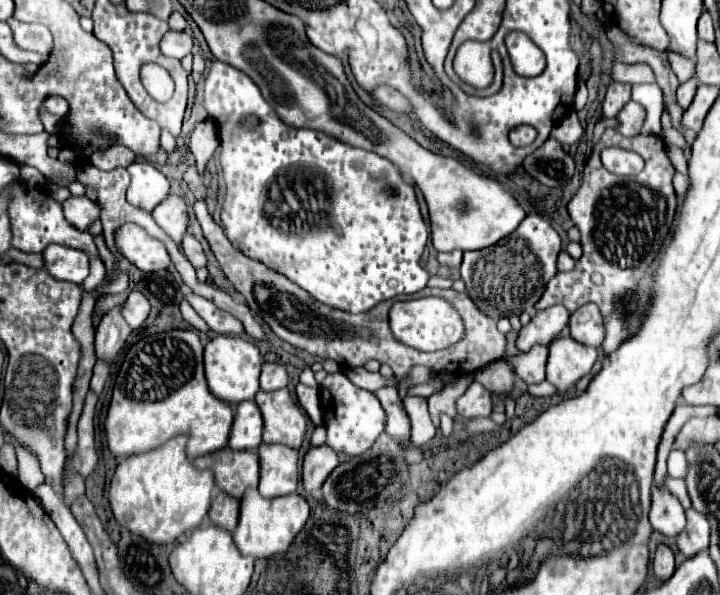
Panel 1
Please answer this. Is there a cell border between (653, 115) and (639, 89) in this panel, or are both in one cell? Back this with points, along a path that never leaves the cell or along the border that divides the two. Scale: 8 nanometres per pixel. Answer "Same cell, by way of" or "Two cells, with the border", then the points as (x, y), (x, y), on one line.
Same cell, by way of (653, 101)

